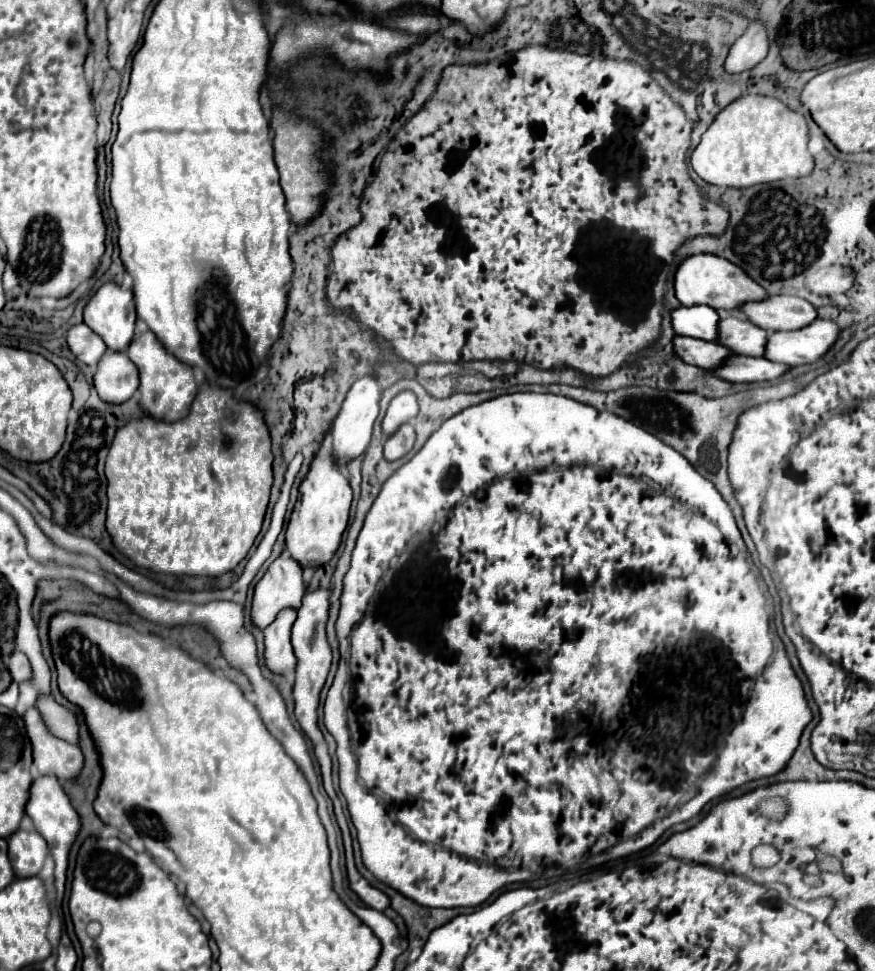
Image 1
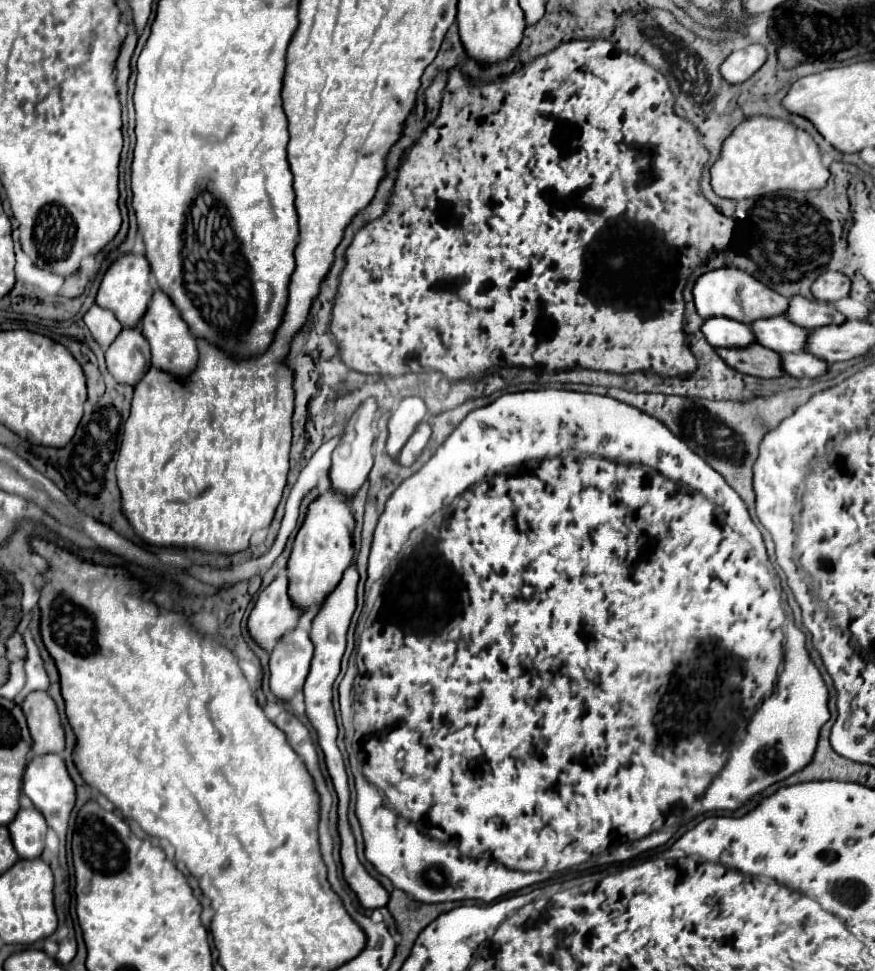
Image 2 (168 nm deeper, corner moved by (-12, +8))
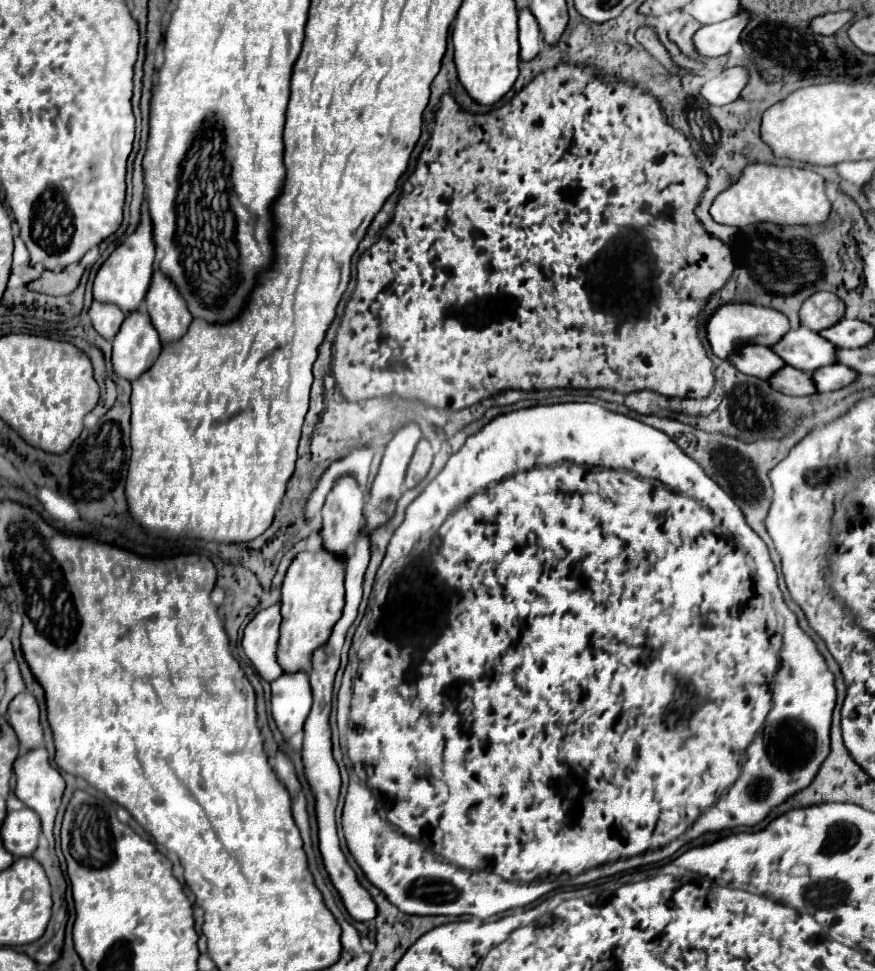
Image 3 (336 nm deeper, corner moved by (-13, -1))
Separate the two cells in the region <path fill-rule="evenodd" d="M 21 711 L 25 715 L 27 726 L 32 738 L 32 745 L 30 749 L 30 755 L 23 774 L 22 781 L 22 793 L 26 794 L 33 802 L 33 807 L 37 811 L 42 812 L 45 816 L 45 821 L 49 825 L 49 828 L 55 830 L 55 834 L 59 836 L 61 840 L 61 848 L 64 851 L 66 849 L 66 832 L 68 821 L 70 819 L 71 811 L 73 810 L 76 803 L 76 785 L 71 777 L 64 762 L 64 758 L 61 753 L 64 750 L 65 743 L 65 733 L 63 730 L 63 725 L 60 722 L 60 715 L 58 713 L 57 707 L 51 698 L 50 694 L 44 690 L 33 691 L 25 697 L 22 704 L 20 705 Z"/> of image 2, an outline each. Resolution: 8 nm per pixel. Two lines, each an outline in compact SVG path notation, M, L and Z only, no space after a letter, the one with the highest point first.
M44 690L33 691L20 705L32 738L29 757L61 754L64 750L65 733L60 715L50 694Z
M55 753L29 757L23 774L22 793L26 794L27 797L30 798L31 802L33 802L33 807L35 807L37 811L42 812L43 816L45 816L45 821L47 821L49 828L55 830L55 834L59 836L59 840L61 840L60 843L62 845L61 848L64 851L66 849L66 832L68 830L67 826L70 819L69 815L71 815L71 811L76 803L76 785L73 779L69 777L66 764L63 759L64 758L61 754Z

